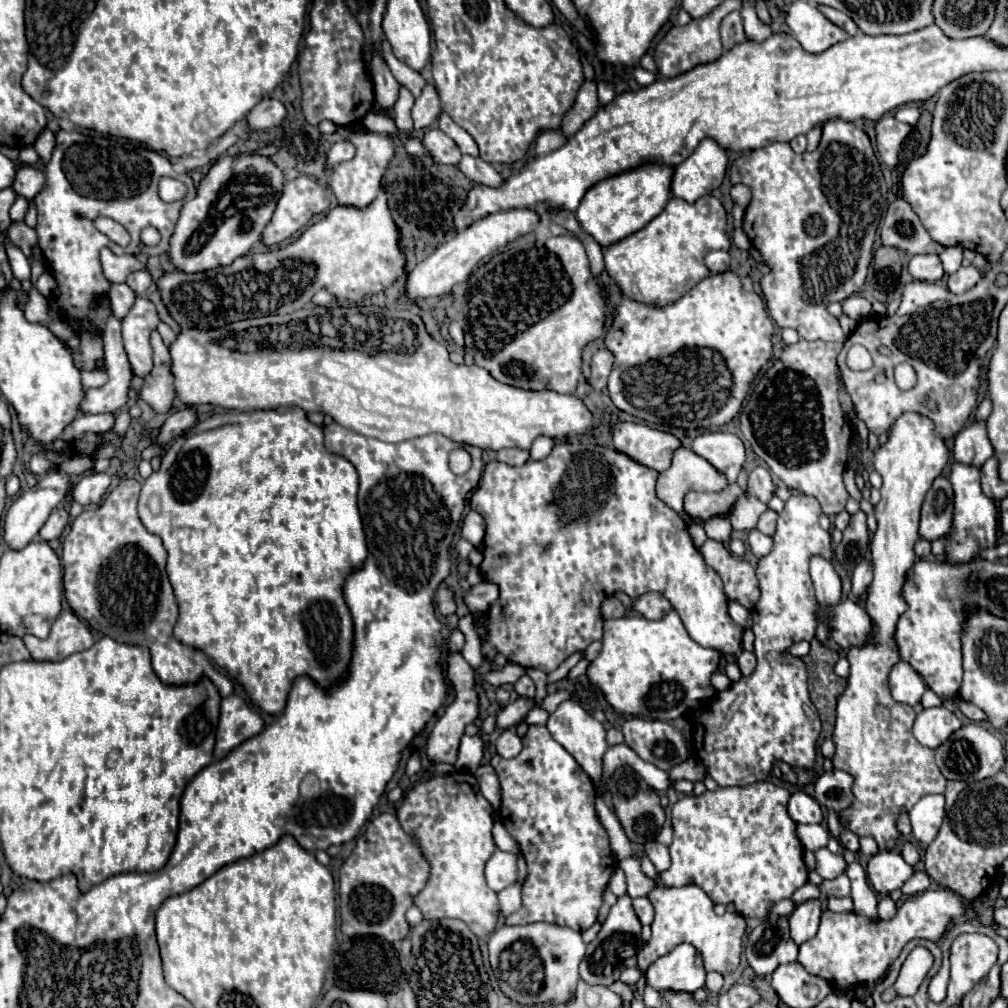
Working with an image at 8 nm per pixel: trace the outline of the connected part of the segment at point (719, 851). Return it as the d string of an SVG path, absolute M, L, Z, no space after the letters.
M756 782L750 786L728 786L702 796L684 796L672 806L674 842L670 844L672 864L658 878L648 878L634 856L620 862L626 874L628 896L650 894L656 886L700 886L714 904L736 904L742 916L764 918L768 908L790 898L806 878L802 844L796 838L796 824L786 812L788 790Z

